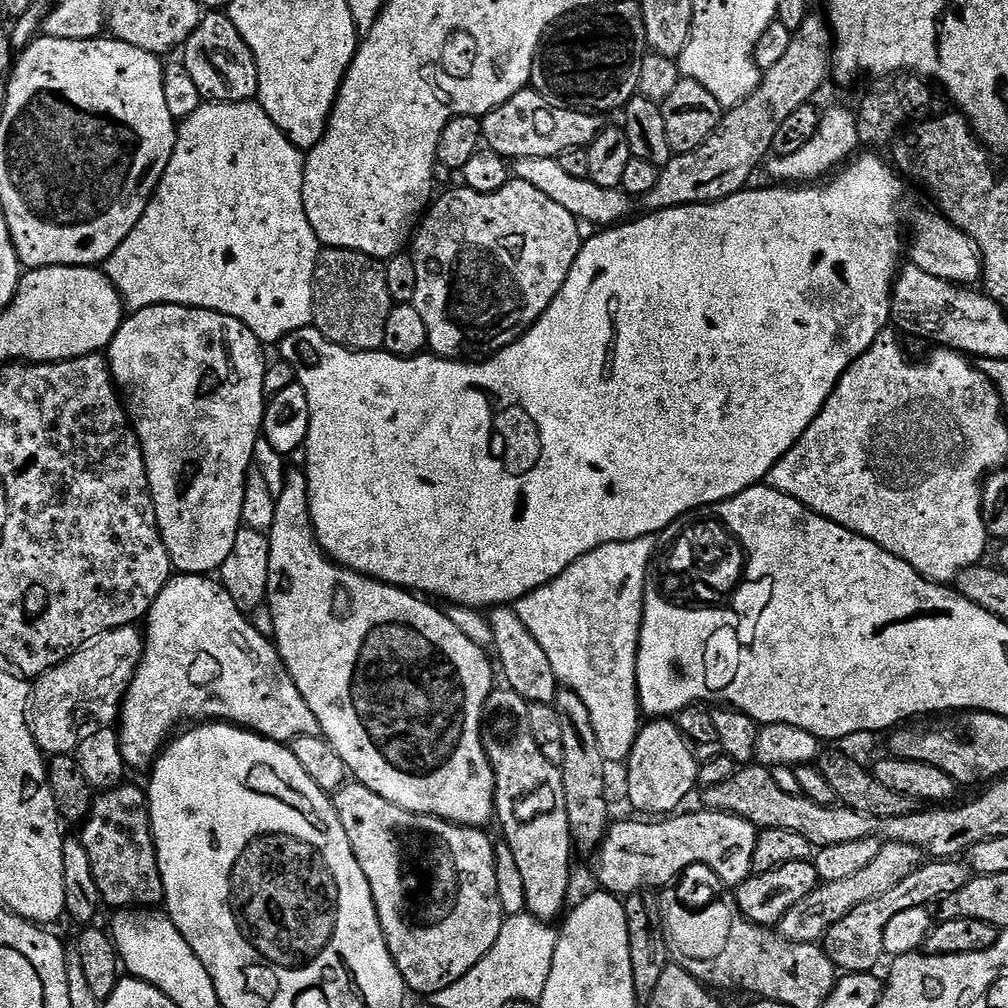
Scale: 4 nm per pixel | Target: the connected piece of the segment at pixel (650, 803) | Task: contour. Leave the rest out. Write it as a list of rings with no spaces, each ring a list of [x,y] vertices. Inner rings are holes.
[[[668,718],[651,719],[641,727],[626,763],[629,800],[633,811],[640,814],[668,816],[675,813],[699,783],[699,761],[675,721]]]

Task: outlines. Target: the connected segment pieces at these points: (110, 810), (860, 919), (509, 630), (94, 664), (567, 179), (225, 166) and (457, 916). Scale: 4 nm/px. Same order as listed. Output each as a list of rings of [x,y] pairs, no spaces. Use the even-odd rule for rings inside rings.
[[[131,782],[101,791],[93,799],[88,817],[82,821],[78,835],[86,854],[90,854],[90,870],[98,882],[100,899],[109,909],[155,909],[164,904],[162,874],[158,866],[156,839],[152,836],[152,819],[148,813],[148,794]]]
[[[936,858],[920,865],[910,878],[898,882],[886,894],[878,894],[878,898],[870,898],[870,902],[862,902],[862,906],[854,906],[842,922],[834,922],[832,929],[824,935],[822,947],[824,953],[832,959],[841,973],[871,972],[879,969],[880,959],[885,959],[884,935],[886,925],[894,918],[894,914],[902,914],[902,910],[923,908],[935,905],[944,897],[962,890],[966,882],[973,878],[973,871],[967,863],[956,858]]]
[[[497,606],[487,613],[487,617],[488,624],[492,627],[492,644],[496,648],[498,672],[499,675],[500,672],[504,675],[503,683],[529,704],[555,705],[556,693],[562,685],[554,674],[554,666],[550,666],[550,658],[546,658],[546,653],[542,651],[542,646],[538,646],[534,634],[522,626],[522,618],[518,618],[515,607]]]
[[[136,626],[115,628],[94,637],[68,655],[61,664],[35,677],[32,684],[30,723],[40,751],[49,757],[67,756],[75,753],[77,746],[80,745],[80,739],[88,738],[99,728],[115,725],[120,719],[120,706],[124,703],[124,695],[128,692],[143,656],[144,636],[141,629]]]
[[[522,158],[515,161],[514,176],[515,179],[530,182],[530,186],[542,190],[546,198],[554,198],[558,206],[570,210],[570,214],[574,214],[577,220],[586,219],[598,226],[615,226],[633,215],[634,200],[627,192],[620,188],[598,186],[589,179],[574,178],[574,174],[566,174],[566,170],[562,170],[559,159],[556,158]]]
[[[204,102],[198,110],[194,110],[194,114],[190,114],[190,118],[179,121],[174,154],[166,166],[160,184],[156,187],[156,193],[150,198],[142,218],[138,218],[138,226],[134,226],[134,230],[126,234],[126,242],[122,242],[122,246],[118,246],[118,250],[114,250],[114,254],[106,262],[110,282],[120,292],[125,309],[149,308],[152,304],[176,304],[185,305],[187,308],[214,310],[230,317],[237,317],[266,346],[277,345],[294,330],[309,327],[313,316],[313,276],[322,245],[314,234],[309,218],[306,217],[302,202],[304,158],[305,153],[294,147],[286,138],[286,134],[282,134],[282,130],[278,130],[278,126],[270,122],[270,114],[266,114],[266,110],[262,110],[258,102]]]
[[[349,782],[339,788],[334,794],[336,813],[342,822],[342,830],[346,830],[346,838],[350,838],[350,846],[354,850],[354,858],[358,858],[358,866],[362,866],[362,874],[370,882],[370,890],[374,898],[374,906],[378,910],[380,925],[386,938],[386,946],[398,966],[398,970],[404,979],[405,989],[409,993],[421,992],[424,998],[430,998],[434,993],[446,990],[462,974],[471,970],[483,956],[498,942],[498,934],[502,930],[506,919],[502,910],[502,898],[498,898],[498,874],[496,873],[496,844],[487,836],[484,828],[469,828],[462,824],[454,824],[450,820],[443,820],[441,816],[427,816],[410,810],[402,810],[402,806],[394,806],[394,802],[386,802],[374,790],[370,790],[365,784]]]

